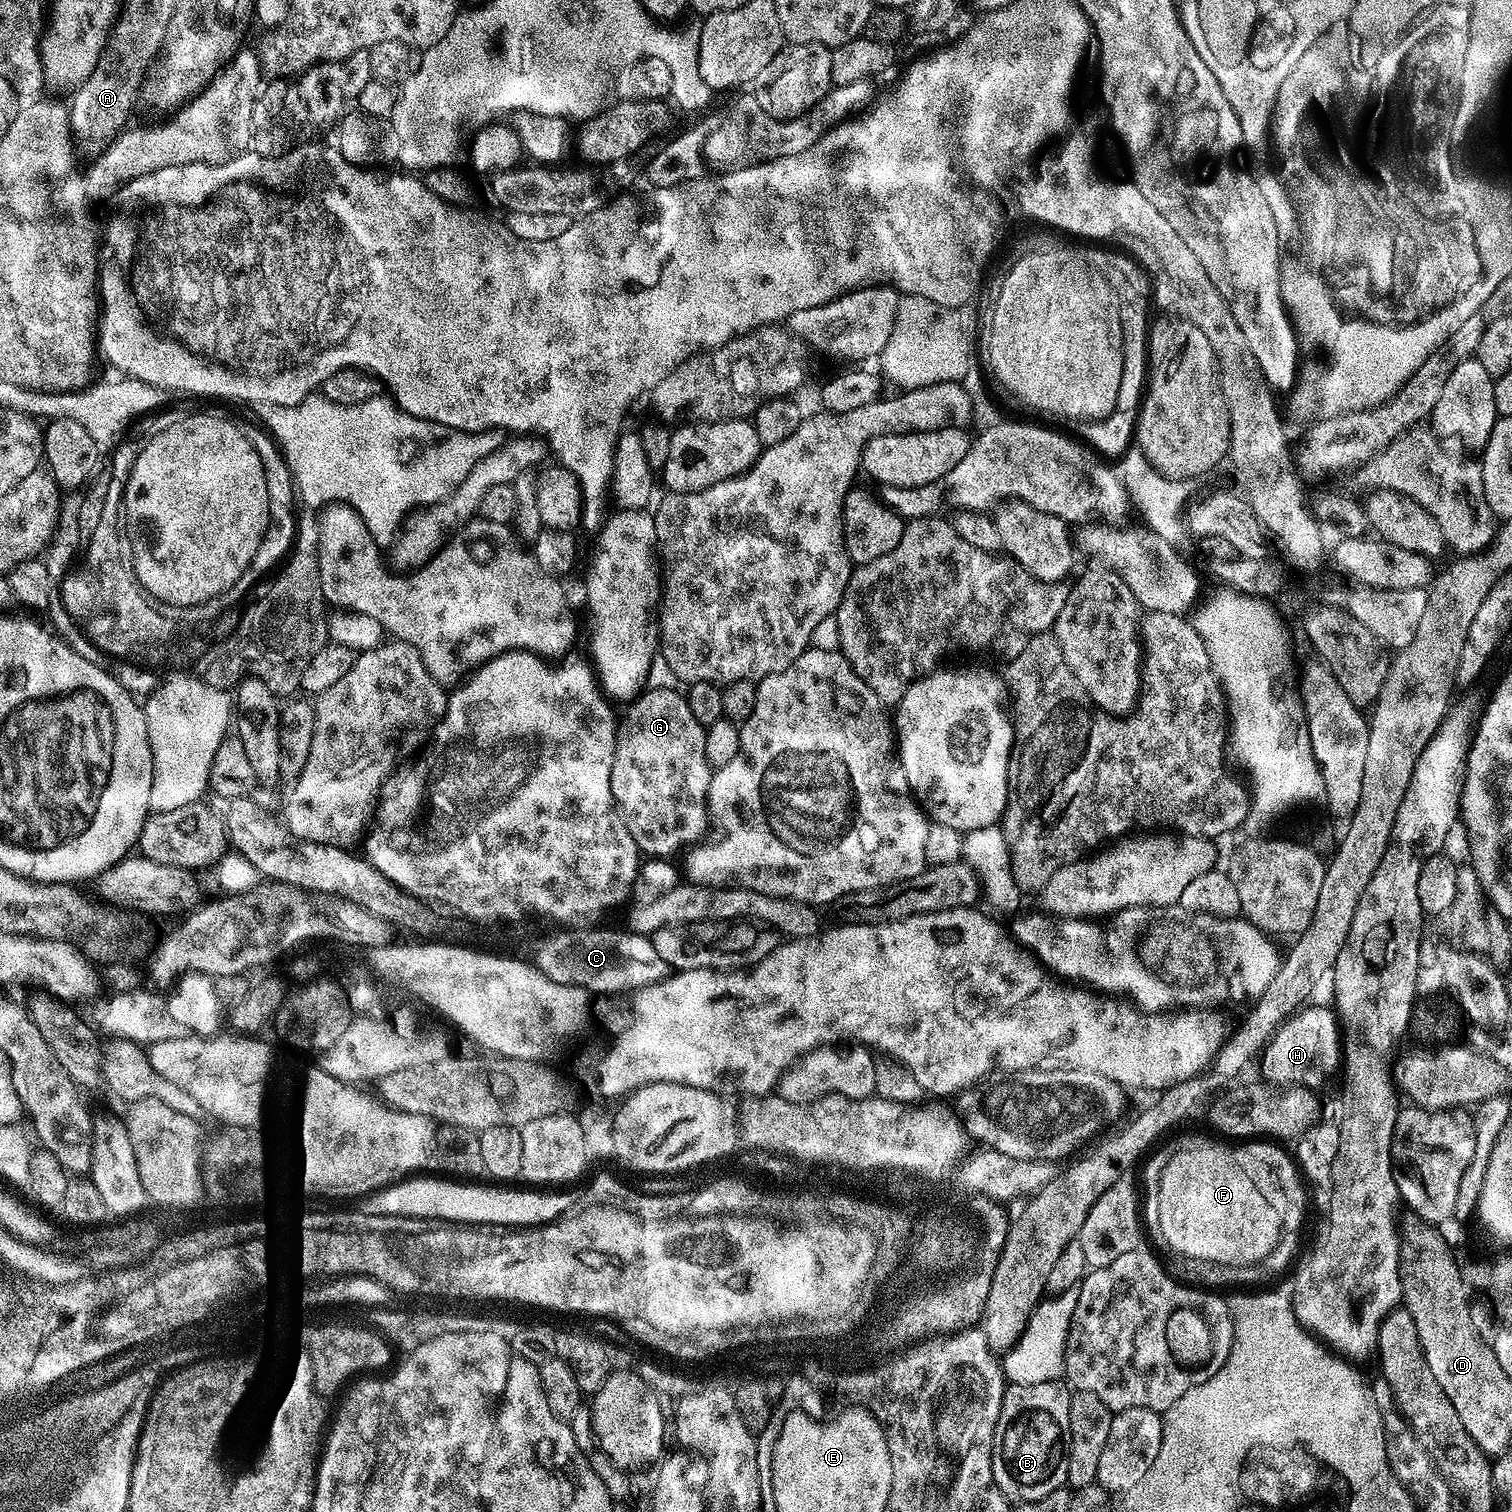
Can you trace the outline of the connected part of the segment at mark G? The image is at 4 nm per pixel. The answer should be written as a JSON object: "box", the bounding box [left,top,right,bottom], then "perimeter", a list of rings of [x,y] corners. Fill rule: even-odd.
{"box":[610,688,714,858],"perimeter":[[[652,688],[645,692],[627,705],[628,713],[625,716],[623,713],[619,721],[610,786],[626,830],[630,830],[630,838],[634,838],[641,853],[648,858],[672,858],[679,848],[705,839],[704,831],[710,828],[706,801],[714,770],[706,758],[705,725],[690,714],[687,695],[672,688]]]}

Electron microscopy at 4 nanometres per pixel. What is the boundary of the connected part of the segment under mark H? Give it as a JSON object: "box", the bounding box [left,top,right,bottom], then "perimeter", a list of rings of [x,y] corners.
{"box":[1258,1006,1341,1090],"perimeter":[[[1305,1006],[1295,1016],[1284,1021],[1264,1047],[1258,1065],[1260,1064],[1261,1074],[1265,1076],[1263,1079],[1269,1085],[1299,1086],[1316,1090],[1319,1089],[1320,1080],[1331,1074],[1332,1060],[1340,1056],[1341,1025],[1338,1023],[1337,1013],[1331,1007],[1312,1007]]]}

